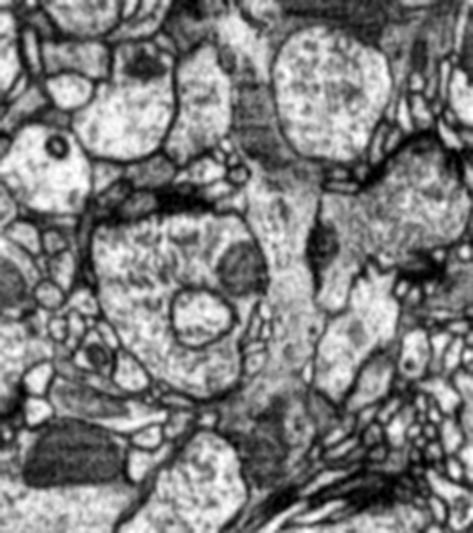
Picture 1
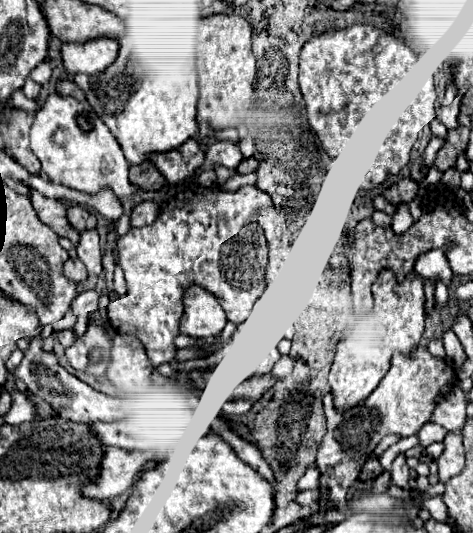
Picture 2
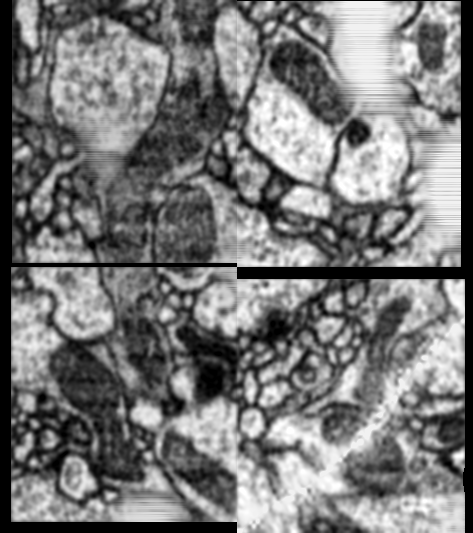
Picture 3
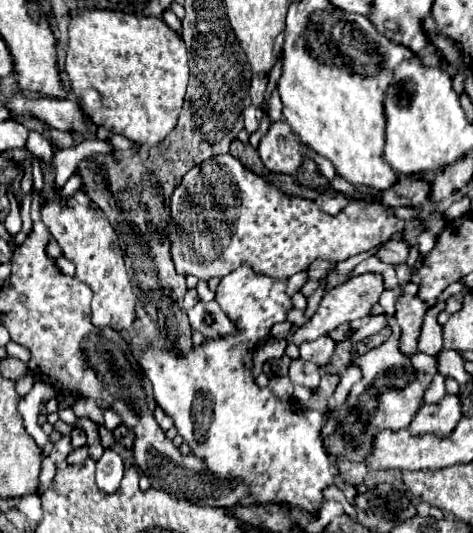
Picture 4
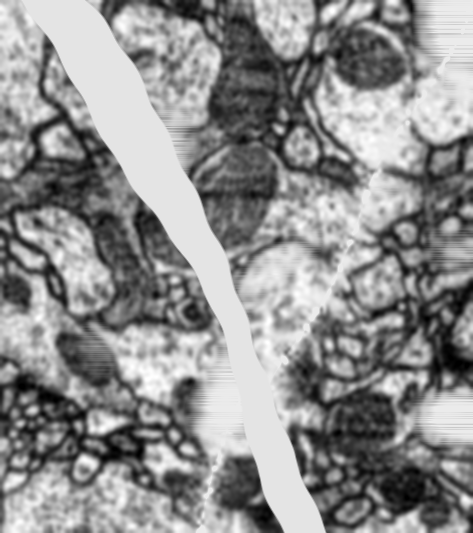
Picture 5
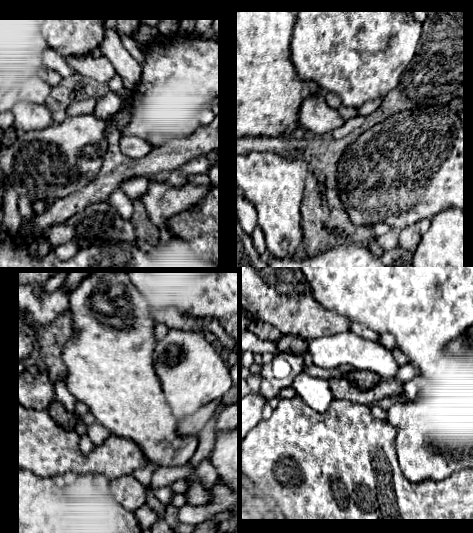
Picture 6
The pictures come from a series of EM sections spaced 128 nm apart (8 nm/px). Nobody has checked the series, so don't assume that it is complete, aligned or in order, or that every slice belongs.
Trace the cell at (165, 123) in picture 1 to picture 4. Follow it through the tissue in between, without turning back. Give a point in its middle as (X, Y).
(329, 91)

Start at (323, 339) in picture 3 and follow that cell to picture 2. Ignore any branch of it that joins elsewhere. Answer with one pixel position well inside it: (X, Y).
(84, 305)

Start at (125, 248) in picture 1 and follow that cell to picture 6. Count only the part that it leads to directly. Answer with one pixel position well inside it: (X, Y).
(413, 164)

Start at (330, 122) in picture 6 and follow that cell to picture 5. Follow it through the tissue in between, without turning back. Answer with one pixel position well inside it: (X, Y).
(59, 143)

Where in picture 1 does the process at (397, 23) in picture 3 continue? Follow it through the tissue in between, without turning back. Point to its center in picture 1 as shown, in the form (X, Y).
(89, 56)

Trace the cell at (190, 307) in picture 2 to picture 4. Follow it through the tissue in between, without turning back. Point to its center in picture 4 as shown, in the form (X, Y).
(210, 388)

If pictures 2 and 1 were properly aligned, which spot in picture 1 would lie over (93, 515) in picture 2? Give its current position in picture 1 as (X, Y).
(105, 517)

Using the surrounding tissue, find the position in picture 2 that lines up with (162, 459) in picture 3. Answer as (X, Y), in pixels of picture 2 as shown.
(273, 498)

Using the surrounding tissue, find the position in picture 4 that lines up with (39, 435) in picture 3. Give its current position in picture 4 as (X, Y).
(79, 432)

